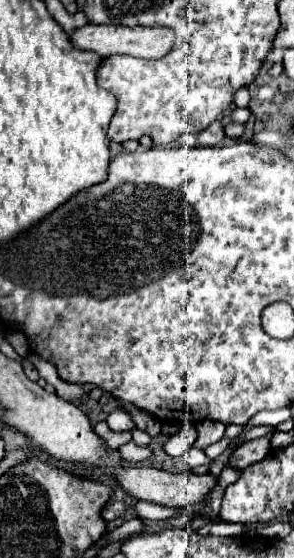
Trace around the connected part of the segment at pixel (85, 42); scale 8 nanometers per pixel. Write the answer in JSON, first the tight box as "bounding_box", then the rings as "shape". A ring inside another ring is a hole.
{"bounding_box":[70,25,174,59],"shape":[[[84,25],[76,29],[70,37],[70,43],[82,51],[94,51],[100,57],[108,55],[132,55],[142,59],[160,59],[164,57],[174,43],[174,33],[164,27],[122,27],[122,25]]]}

